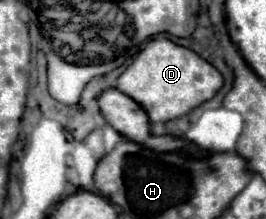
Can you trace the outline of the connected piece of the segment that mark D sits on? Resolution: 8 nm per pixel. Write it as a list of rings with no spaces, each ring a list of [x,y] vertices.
[[[154,38],[136,56],[136,60],[126,68],[126,72],[118,78],[116,88],[120,92],[128,94],[130,98],[134,98],[138,104],[142,104],[152,122],[168,122],[168,120],[174,120],[174,118],[180,118],[180,116],[188,114],[190,110],[194,110],[202,102],[210,100],[222,88],[222,74],[210,62],[206,62],[202,56],[198,56],[194,50],[178,46],[168,38]]]

